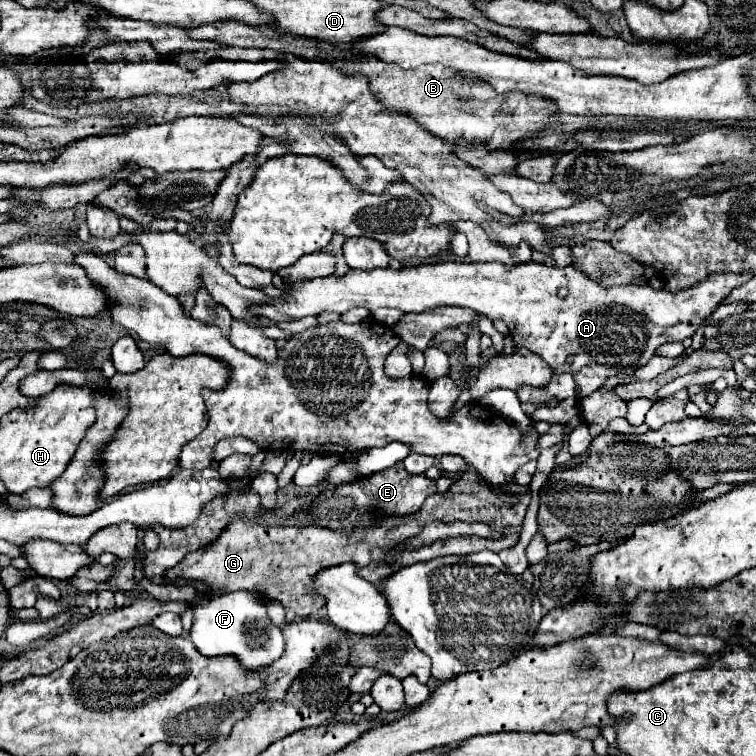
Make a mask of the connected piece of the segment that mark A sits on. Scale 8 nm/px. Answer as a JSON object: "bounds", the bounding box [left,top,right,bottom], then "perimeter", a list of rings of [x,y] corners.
{"bounds":[261,262,749,398],"perimeter":[[[437,262],[403,270],[351,270],[343,278],[303,280],[291,286],[291,296],[279,298],[277,304],[265,304],[261,316],[279,322],[281,318],[299,320],[325,310],[345,314],[355,306],[363,306],[369,312],[383,306],[403,312],[429,312],[439,306],[471,308],[491,320],[503,320],[517,348],[523,346],[539,354],[555,374],[573,374],[579,390],[577,396],[581,398],[599,390],[611,376],[633,374],[637,366],[645,366],[659,346],[693,336],[703,318],[721,304],[731,288],[741,286],[749,278],[749,274],[713,274],[701,284],[673,294],[651,286],[603,288],[573,266],[549,268],[539,262],[527,262],[507,270],[497,262]]]}

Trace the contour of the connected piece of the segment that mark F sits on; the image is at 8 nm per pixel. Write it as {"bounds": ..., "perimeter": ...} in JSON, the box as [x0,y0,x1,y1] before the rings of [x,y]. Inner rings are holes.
{"bounds":[191,592,283,668],"perimeter":[[[233,592],[217,598],[203,598],[195,608],[195,618],[191,626],[191,642],[203,656],[235,654],[245,668],[261,668],[271,664],[283,652],[283,636],[279,626],[271,624],[265,614],[265,604],[257,598],[257,592]]]}

